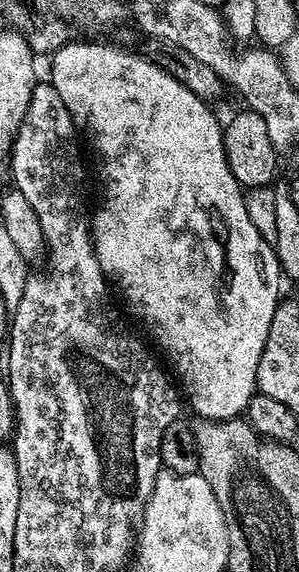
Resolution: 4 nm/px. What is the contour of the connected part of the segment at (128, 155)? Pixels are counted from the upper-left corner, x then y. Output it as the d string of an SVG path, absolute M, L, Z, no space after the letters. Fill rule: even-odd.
M74 41L74 42L71 42L71 43L68 43L68 45L67 45L67 46L66 46L66 47L60 47L60 49L58 49L58 50L57 50L57 51L54 51L54 52L52 52L52 55L51 55L51 60L52 60L52 59L53 59L53 68L51 68L51 69L50 69L50 71L49 71L49 75L50 75L50 76L49 76L49 75L48 75L48 78L49 78L49 79L50 79L50 80L51 80L51 82L52 82L52 84L53 84L53 88L55 88L55 89L56 89L56 91L58 91L58 93L59 93L59 97L63 97L63 105L67 105L67 109L68 109L68 110L69 110L69 112L71 112L71 113L72 113L72 115L73 115L73 123L74 123L74 124L75 124L75 125L76 125L76 126L77 126L77 127L78 127L78 129L80 129L80 130L81 130L81 131L82 131L82 132L84 132L84 134L85 134L85 131L86 131L86 133L87 133L87 134L89 134L89 139L90 139L90 141L91 141L91 142L93 142L93 147L94 147L94 149L95 149L95 150L97 150L97 159L98 159L98 161L99 161L99 162L101 162L101 208L99 208L99 209L98 209L98 211L97 211L97 208L96 208L96 210L94 210L94 211L93 211L93 212L92 212L92 215L91 215L91 230L92 230L92 232L93 232L93 248L94 248L94 249L95 249L95 253L96 253L96 254L97 254L97 260L98 260L98 261L99 261L99 265L100 265L100 266L101 266L101 268L102 268L102 269L103 269L103 273L104 273L104 274L105 274L105 277L106 277L106 280L108 280L108 282L109 282L109 283L110 283L110 284L112 284L112 286L113 286L113 287L114 287L114 288L116 288L116 290L117 290L117 287L118 287L118 289L119 289L119 290L121 290L121 291L122 291L122 293L123 293L123 294L125 294L125 299L126 299L126 301L127 301L127 302L129 302L129 303L130 303L130 305L131 305L131 306L133 306L133 307L134 307L134 309L135 309L135 310L137 310L137 311L138 311L138 313L139 313L139 314L141 314L141 315L142 315L142 317L143 317L143 318L145 318L145 319L146 319L146 321L147 321L147 322L149 322L149 331L150 331L150 333L151 333L151 334L153 334L153 335L154 335L154 337L155 337L155 338L157 338L157 343L158 343L158 345L159 345L159 346L161 346L161 347L162 347L162 349L163 349L163 350L165 350L165 355L166 355L166 357L167 357L167 358L169 358L169 363L170 363L170 365L171 365L171 366L173 366L173 371L174 371L174 372L173 372L173 371L172 371L172 374L173 374L173 375L174 375L174 376L176 376L176 375L175 375L175 374L177 374L177 375L178 375L178 377L179 377L179 378L181 378L181 383L182 383L182 384L181 384L181 383L180 383L180 386L181 386L181 387L182 387L182 388L183 388L183 395L184 395L184 398L185 398L185 399L186 399L186 400L187 400L187 403L188 403L188 399L187 399L187 398L189 398L189 403L190 403L190 405L191 405L191 406L193 406L193 411L194 411L194 413L195 413L195 414L197 414L197 417L200 417L200 418L201 418L201 419L235 419L235 418L238 418L238 417L241 417L241 416L244 416L244 415L245 415L245 414L246 414L246 407L247 407L247 406L248 406L248 404L249 404L249 402L250 402L250 401L251 401L251 399L252 399L252 397L253 397L253 395L254 395L254 394L255 394L255 392L256 392L256 391L257 391L257 370L258 370L258 369L259 369L259 357L263 357L263 345L267 345L267 333L271 333L271 317L275 317L275 309L276 309L276 308L277 308L277 305L278 305L278 302L279 302L279 300L280 300L280 299L281 299L281 298L282 298L282 295L281 295L281 279L282 279L282 280L283 280L283 272L282 272L282 269L281 269L281 262L280 262L280 261L278 261L278 259L277 259L277 254L276 254L276 252L275 252L275 251L274 251L274 244L271 244L271 243L269 243L269 242L268 242L268 241L267 241L267 240L266 240L266 239L264 239L264 238L263 238L263 237L262 237L262 235L261 235L261 234L260 234L260 233L259 233L259 229L255 229L255 225L251 225L251 217L247 217L247 205L246 205L246 204L245 204L245 191L244 191L244 190L243 190L243 188L242 188L242 186L241 186L241 184L239 184L239 183L237 183L237 182L236 182L236 181L235 181L235 173L231 173L231 165L227 165L227 153L226 153L226 152L225 152L225 132L224 132L224 130L223 130L223 123L222 123L222 120L220 120L220 121L219 121L219 120L217 120L217 119L216 119L216 117L215 117L215 116L213 116L213 110L214 110L214 108L213 108L213 107L212 107L212 106L210 106L210 104L207 104L207 103L204 103L204 102L203 102L203 100L201 100L201 99L200 99L200 98L199 98L199 97L195 97L195 93L191 93L191 89L187 89L187 88L186 88L186 87L184 87L184 86L183 86L183 85L182 85L182 83L180 83L180 82L179 82L179 81L175 81L175 77L174 77L174 76L173 76L173 74L171 74L171 73L170 73L170 71L164 71L164 69L162 69L162 68L161 68L161 66L160 66L160 65L158 65L158 64L157 64L157 63L155 63L155 62L153 62L153 60L152 60L152 59L150 59L150 58L148 58L148 57L146 57L146 56L145 56L145 55L144 55L144 54L141 54L141 53L138 53L138 55L132 55L132 53L131 53L131 52L129 52L129 51L124 51L124 49L123 49L123 48L121 48L121 47L112 47L112 45L111 45L111 44L109 44L109 43L85 43L85 42L86 42L86 41Z

